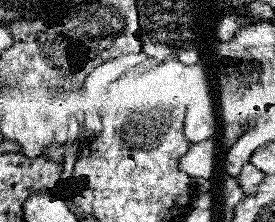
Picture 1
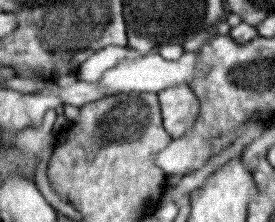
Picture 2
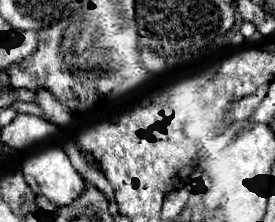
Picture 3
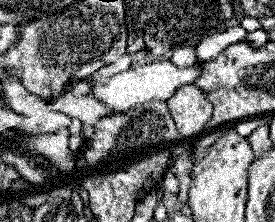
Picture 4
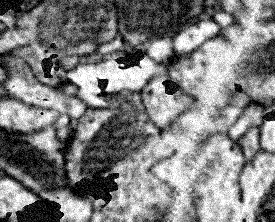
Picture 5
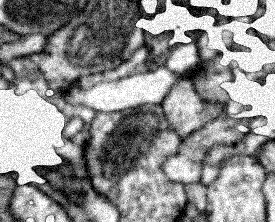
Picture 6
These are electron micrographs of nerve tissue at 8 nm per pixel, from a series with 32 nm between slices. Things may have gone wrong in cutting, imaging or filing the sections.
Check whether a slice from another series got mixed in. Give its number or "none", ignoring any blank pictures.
none

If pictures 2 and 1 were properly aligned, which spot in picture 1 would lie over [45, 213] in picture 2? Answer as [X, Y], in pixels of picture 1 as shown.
[70, 221]

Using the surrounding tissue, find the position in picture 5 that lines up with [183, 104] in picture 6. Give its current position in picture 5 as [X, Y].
[159, 91]

